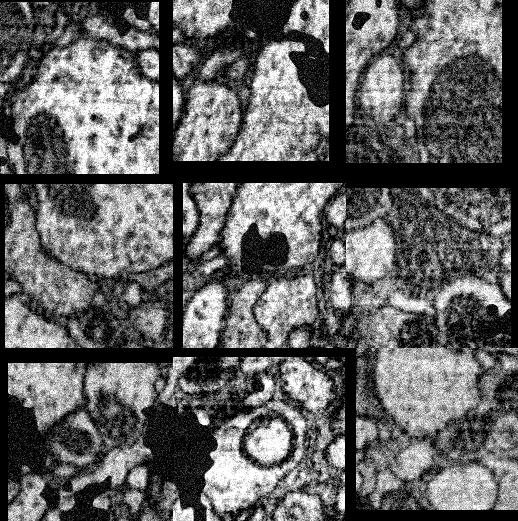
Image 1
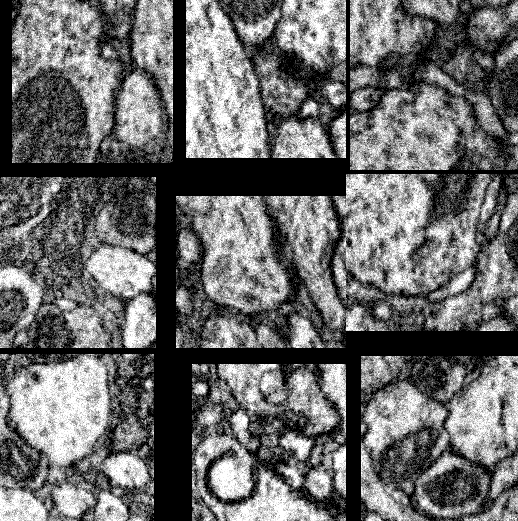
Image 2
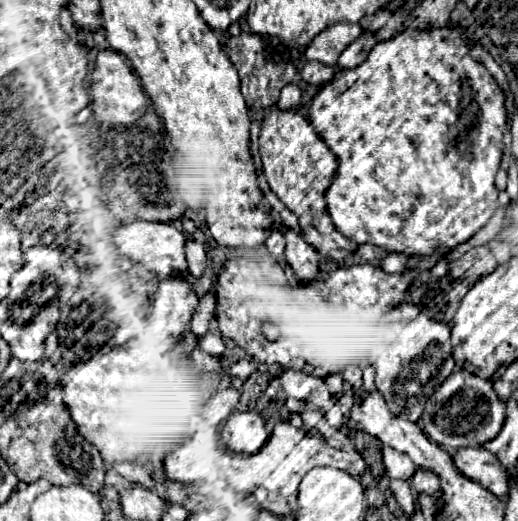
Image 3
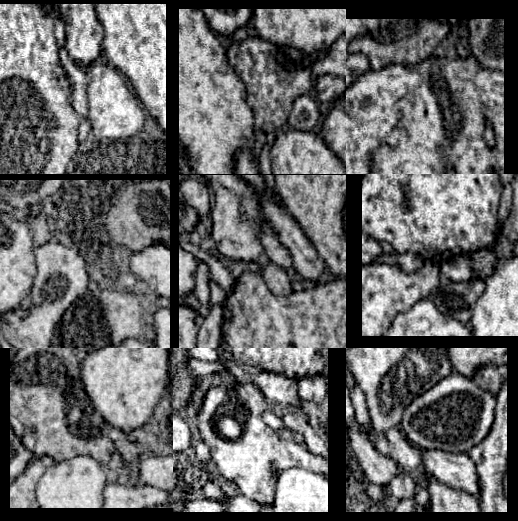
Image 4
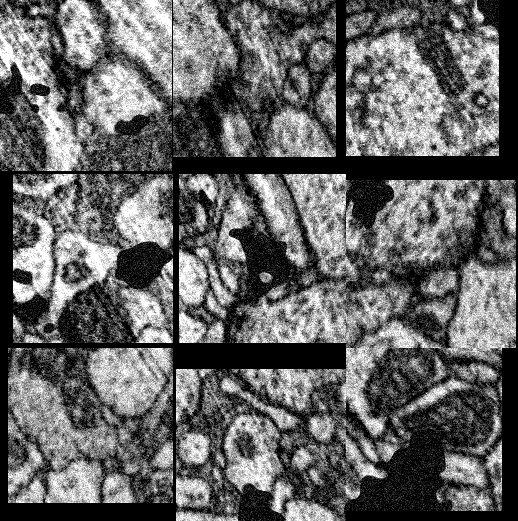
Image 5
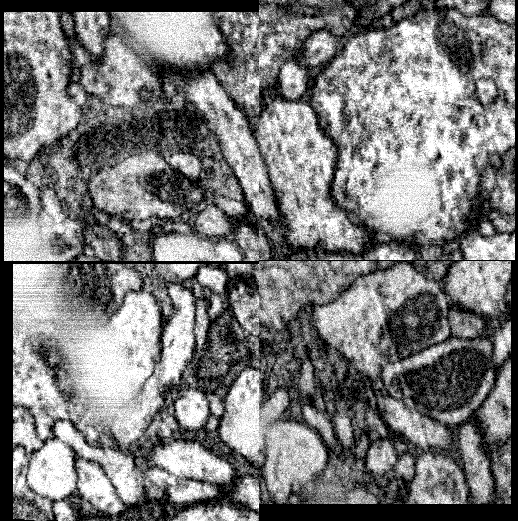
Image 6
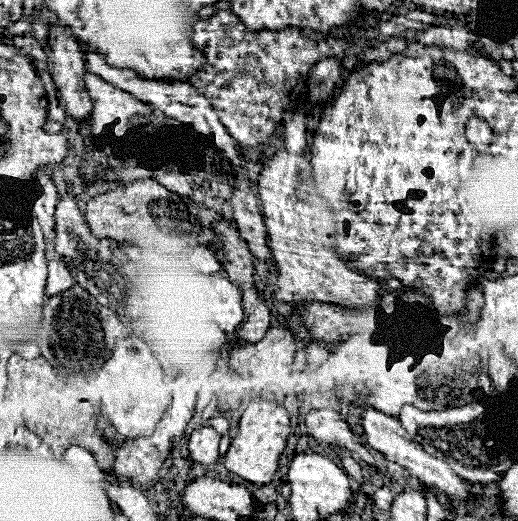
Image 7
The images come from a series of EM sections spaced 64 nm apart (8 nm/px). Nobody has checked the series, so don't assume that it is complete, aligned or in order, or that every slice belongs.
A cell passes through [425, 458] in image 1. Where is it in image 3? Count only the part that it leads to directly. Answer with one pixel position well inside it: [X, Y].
[137, 503]

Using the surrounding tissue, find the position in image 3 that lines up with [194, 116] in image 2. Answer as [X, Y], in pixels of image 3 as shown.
[176, 105]

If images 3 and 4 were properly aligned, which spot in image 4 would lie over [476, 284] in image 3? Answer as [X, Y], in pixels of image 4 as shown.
[489, 287]

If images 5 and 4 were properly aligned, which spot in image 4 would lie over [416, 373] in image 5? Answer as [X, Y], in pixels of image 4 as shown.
[427, 369]

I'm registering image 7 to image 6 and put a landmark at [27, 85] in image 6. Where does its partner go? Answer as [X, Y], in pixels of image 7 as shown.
[8, 120]

